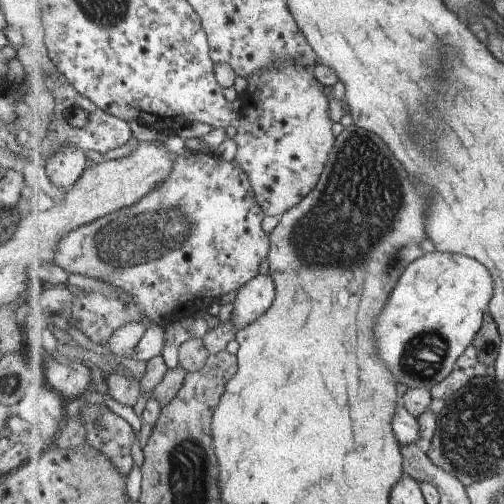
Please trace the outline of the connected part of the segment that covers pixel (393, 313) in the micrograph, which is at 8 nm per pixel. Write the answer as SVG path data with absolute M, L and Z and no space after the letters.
M433 251L418 258L406 268L398 286L391 293L389 304L383 310L375 334L381 348L381 356L395 370L398 382L410 388L433 388L442 383L454 369L461 355L474 344L482 330L487 314L487 304L493 298L493 278L491 272L477 260L459 253Z

